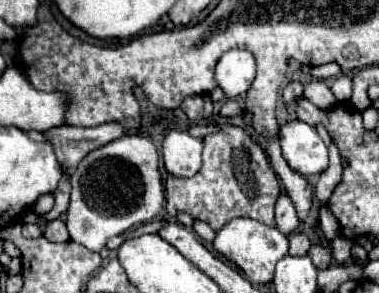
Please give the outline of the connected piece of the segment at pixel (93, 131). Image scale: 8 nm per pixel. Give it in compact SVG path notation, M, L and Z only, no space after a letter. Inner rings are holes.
M110 122L94 128L78 128L66 124L62 128L50 128L42 134L52 144L60 166L70 176L88 152L124 136L126 132L118 122Z

